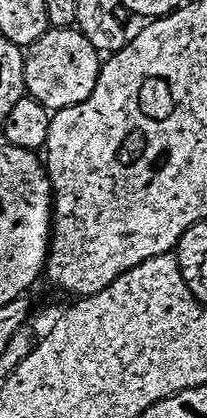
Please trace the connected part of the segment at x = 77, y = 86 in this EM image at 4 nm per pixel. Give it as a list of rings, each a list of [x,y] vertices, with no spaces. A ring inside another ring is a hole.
[[[75,27],[48,28],[47,33],[26,50],[25,56],[26,92],[48,111],[79,105],[91,94],[99,78],[101,54]]]

